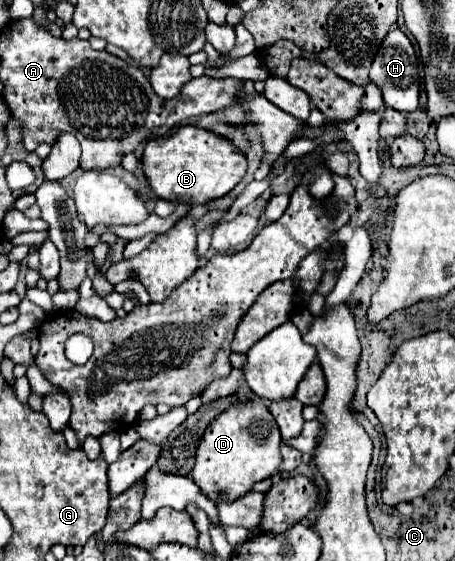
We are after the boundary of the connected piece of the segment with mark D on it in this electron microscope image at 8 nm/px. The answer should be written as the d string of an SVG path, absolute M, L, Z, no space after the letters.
M260 400L232 404L204 430L196 450L192 480L210 500L232 502L250 492L256 482L278 476L278 466L282 462L280 444L282 438L278 424L274 422L266 404L262 404Z

